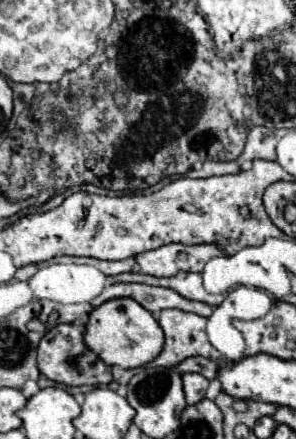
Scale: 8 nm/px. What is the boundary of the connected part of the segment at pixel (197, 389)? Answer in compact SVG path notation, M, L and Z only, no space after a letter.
M183 373L183 389L185 389L185 401L187 405L195 405L205 397L205 389L209 381L199 373Z

